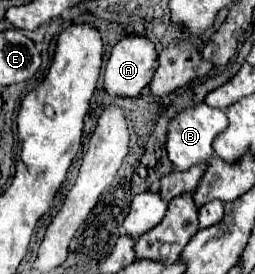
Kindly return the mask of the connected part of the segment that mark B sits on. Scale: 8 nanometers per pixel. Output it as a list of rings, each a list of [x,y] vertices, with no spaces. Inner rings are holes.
[[[206,103],[202,105],[194,105],[186,111],[180,111],[168,127],[168,143],[166,143],[166,151],[168,151],[168,159],[172,161],[176,171],[188,171],[194,165],[208,165],[210,159],[214,157],[214,149],[212,149],[212,141],[216,135],[220,135],[222,131],[226,131],[228,127],[228,119],[226,113],[222,109],[212,109]]]

